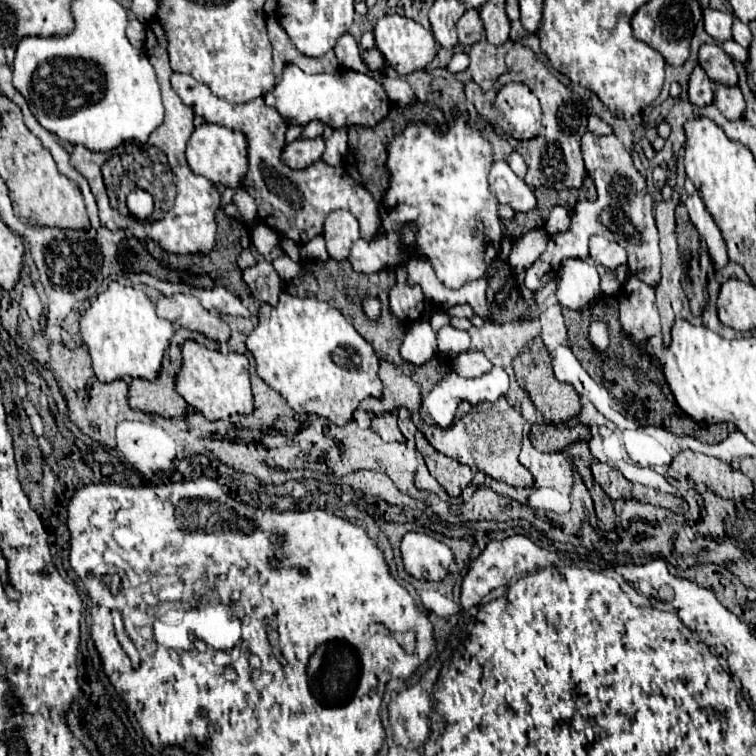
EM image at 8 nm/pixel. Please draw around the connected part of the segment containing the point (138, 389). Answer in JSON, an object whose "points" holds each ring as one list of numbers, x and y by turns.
{"points":[[169,356,163,360,163,368,157,380,139,380,135,378,129,386,129,406,147,414,159,414,165,418,185,418,187,402,175,390,175,376]]}

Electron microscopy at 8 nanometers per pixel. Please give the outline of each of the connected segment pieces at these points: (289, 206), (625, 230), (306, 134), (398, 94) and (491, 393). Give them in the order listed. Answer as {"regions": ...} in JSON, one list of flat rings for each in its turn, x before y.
{"regions":[[[171,74,171,86,177,92,177,96,205,122,219,124,237,132,243,132,247,138,247,174,241,180,241,188,245,188,259,206,259,218,263,224,279,232,283,238,293,240,295,244,303,246,309,240,313,240,323,230,323,222,331,210,337,208,349,208,351,214,357,218,360,228,360,237,365,240,373,240,381,228,379,220,379,204,373,200,373,196,357,184,343,166,329,166,321,160,311,164,303,170,291,170,281,162,281,150,285,148,285,130,287,122,281,118,281,114,267,106,263,98,255,98,247,104,231,104,225,102,213,92,197,82,189,74]],[[585,132,581,136,581,152,585,160,585,168,589,176,595,180,597,186,597,200,589,204,577,204,573,208,571,228,563,234,553,234,549,238,545,258,543,254,527,268,525,272,525,286,531,292,537,292,557,276,557,268,565,258,587,258,589,256,589,238,591,234,601,234,619,242,629,254,629,268,631,272,647,282,649,286,657,286,661,274,661,254,659,254,659,238,657,226,653,218,653,198,647,192,645,178,633,166,631,154,619,142,617,136,595,136]],[[313,120,313,122,309,122,309,124,303,128,303,132,301,132,299,138,317,138,317,136,321,136,323,128,325,128,325,126,323,126,321,122]],[[371,72,369,76,381,78,383,88,385,88,385,92,391,98,393,104,405,108,405,106,409,106,409,104,413,104,417,100,415,92,411,90,411,86,405,80,401,80,401,78,389,78,389,76,379,76,379,72]],[[493,368,491,372,479,376,479,378,461,378,457,376,457,372,449,370,437,384,435,388,423,398,423,410,425,414,441,428,449,428,453,418,455,418,455,412,457,412,457,406,459,402,467,400,469,404,479,404,479,402,497,402,501,396,505,396,509,390,509,376,503,368]]]}

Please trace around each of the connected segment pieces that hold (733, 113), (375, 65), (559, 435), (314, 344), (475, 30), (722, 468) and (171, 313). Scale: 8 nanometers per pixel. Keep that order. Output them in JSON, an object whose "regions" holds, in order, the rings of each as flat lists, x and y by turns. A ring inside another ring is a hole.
{"regions":[[[715,84,715,104,727,120,741,120,745,114,745,100,739,86]],[[377,48,363,50,361,58,369,66,369,70,381,70,381,68,385,68,385,58,383,58,383,54]],[[535,424,531,428,531,442,539,452,565,450,577,440,589,440,591,432,587,426,577,424,575,428,557,428,553,424]],[[281,292,275,306,263,304,259,308,259,324,249,334,247,348,257,362,257,374,299,414,317,414,337,426,345,426,353,418,353,412,361,400,381,396,381,380,377,376,379,358,375,356,371,344,337,308,323,300,297,298,289,292]],[[467,10,459,22,457,22,457,34,459,34,459,42,465,46,473,46,481,34,483,34,483,22,479,18,477,10]],[[683,450,675,456,669,466,669,476,683,476,695,484,705,484,721,498,729,500,749,500,753,496,753,482,743,474,733,470,727,462,713,456]],[[161,296,157,302,157,316,171,320,175,326,201,332,219,344,227,342,231,336,229,326,219,318,219,314,205,310,195,296]]]}

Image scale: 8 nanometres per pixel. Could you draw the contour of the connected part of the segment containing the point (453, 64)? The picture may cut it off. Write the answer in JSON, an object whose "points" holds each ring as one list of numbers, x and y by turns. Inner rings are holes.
{"points":[[457,52,457,54,453,54,453,58,449,60,447,70,449,70,449,72,463,72,467,66,469,66,469,56,467,56,465,52]]}

